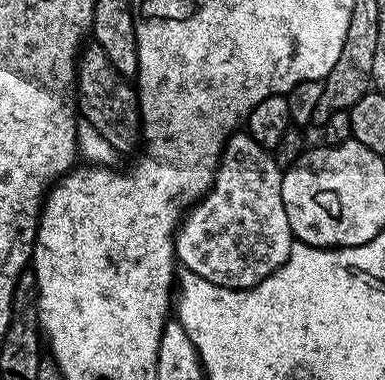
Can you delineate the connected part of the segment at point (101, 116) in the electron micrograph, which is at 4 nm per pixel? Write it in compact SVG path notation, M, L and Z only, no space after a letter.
M94 42L88 43L86 47L84 47L82 51L80 51L79 53L79 58L77 61L77 108L78 111L81 113L82 119L84 116L84 118L87 119L89 123L91 123L92 130L95 131L96 134L99 135L100 138L103 139L104 142L107 143L109 147L116 148L116 150L119 152L132 151L131 153L134 153L136 149L140 147L141 121L139 118L139 94L136 85L134 83L128 82L125 79L125 77L122 74L120 74L119 71L117 71L114 66L111 65L111 63L109 62L108 55L105 54L105 50L101 50L101 46Z

